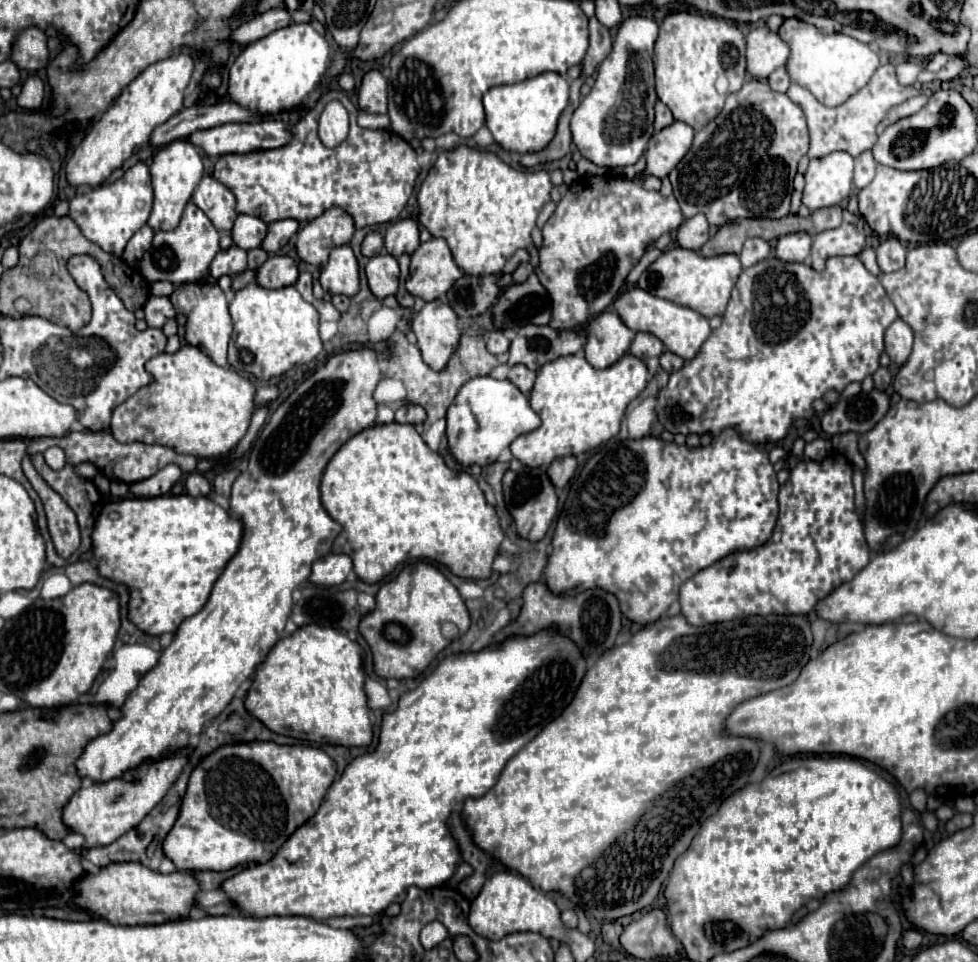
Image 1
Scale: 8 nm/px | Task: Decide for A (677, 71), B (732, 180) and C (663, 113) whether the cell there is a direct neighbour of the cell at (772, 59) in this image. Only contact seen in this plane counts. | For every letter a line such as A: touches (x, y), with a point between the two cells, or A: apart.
A: touches (745, 55)
B: touches (757, 78)
C: apart

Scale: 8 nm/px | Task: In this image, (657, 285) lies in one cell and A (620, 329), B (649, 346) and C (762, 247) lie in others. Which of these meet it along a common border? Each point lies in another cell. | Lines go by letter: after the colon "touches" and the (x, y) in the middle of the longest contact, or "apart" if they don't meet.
A: apart
B: apart
C: touches (740, 261)

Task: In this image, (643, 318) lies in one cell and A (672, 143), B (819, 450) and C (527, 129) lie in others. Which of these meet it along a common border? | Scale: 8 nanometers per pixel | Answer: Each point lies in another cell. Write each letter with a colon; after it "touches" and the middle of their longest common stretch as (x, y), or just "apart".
A: apart
B: apart
C: apart

